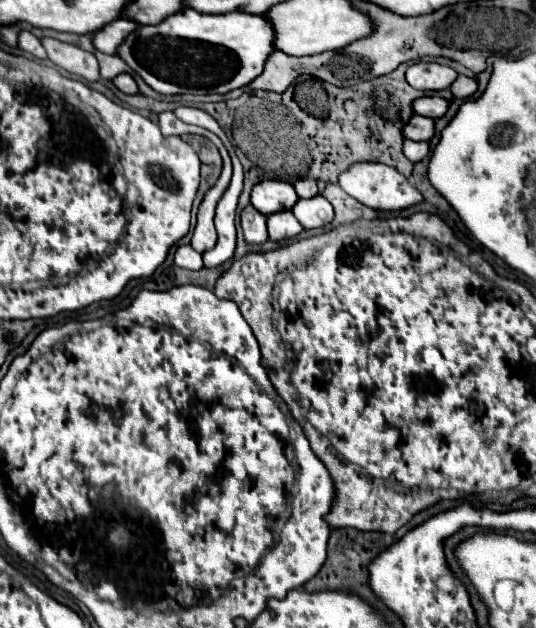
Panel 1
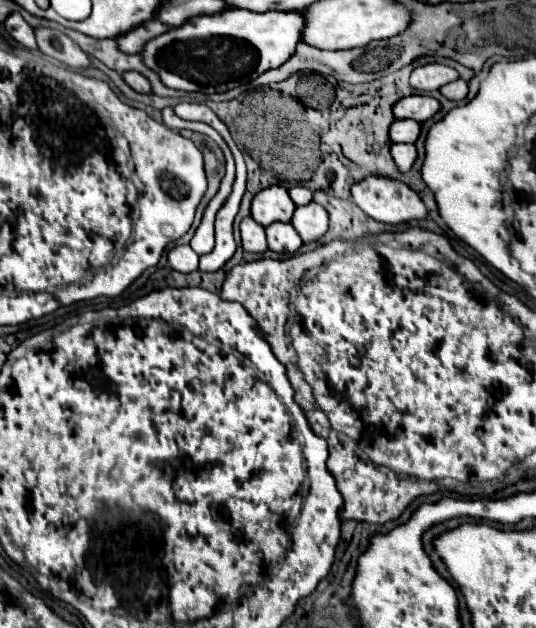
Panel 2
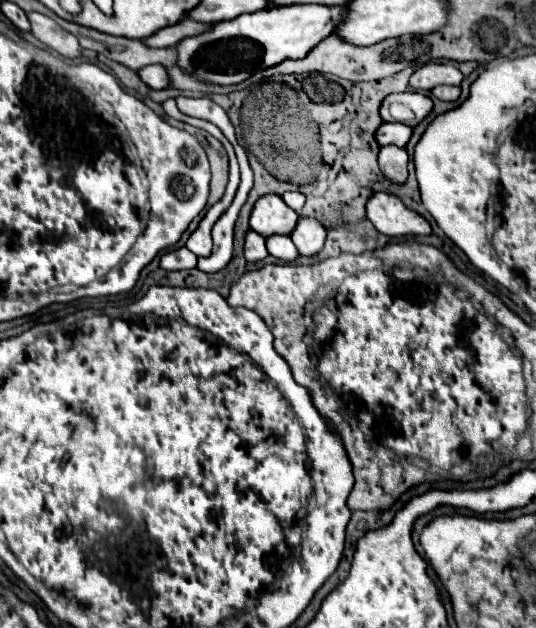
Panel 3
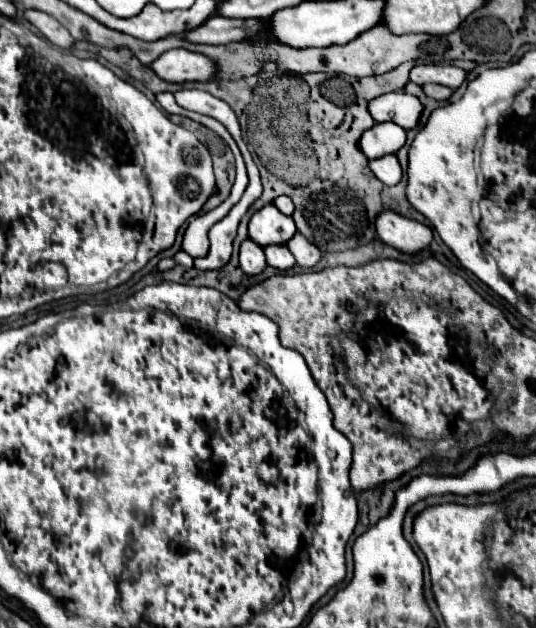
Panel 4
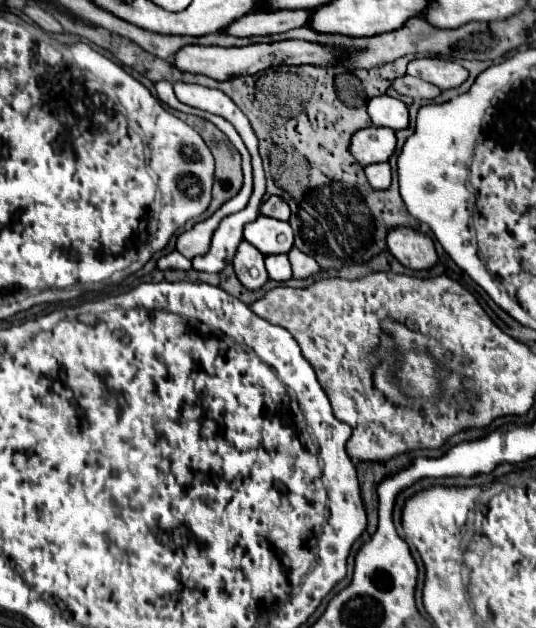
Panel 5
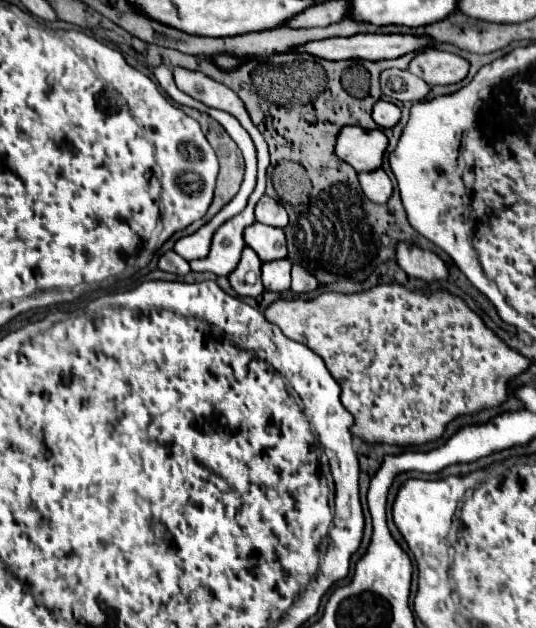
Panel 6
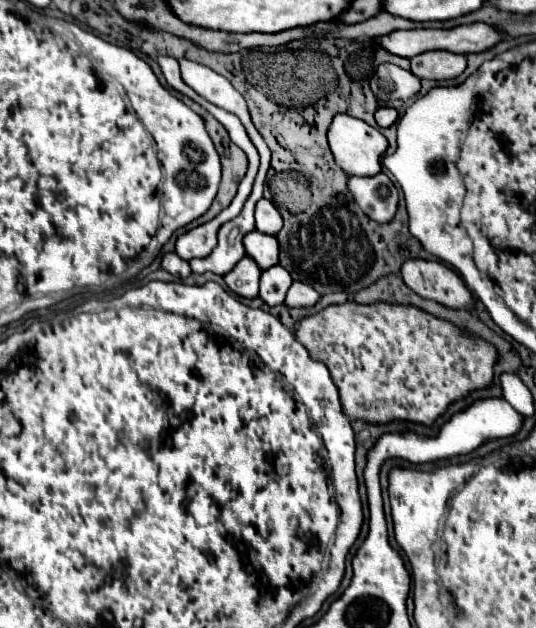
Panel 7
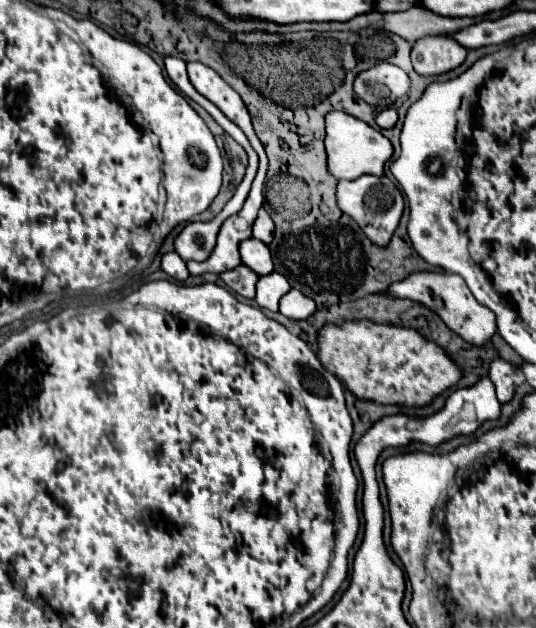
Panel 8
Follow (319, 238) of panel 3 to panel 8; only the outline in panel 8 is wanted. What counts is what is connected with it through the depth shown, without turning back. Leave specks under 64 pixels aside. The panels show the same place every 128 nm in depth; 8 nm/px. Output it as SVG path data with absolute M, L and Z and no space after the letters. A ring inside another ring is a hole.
M294 288L280 300L280 312L292 320L306 320L314 312L314 308L314 300Z

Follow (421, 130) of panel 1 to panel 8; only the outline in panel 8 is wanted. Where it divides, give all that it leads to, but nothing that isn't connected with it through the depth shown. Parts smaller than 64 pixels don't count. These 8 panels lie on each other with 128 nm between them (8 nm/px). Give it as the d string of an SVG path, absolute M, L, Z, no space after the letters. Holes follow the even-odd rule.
M330 112L326 116L326 152L328 152L328 168L330 174L344 180L360 178L362 174L384 174L384 164L392 156L392 144L384 138L376 128L366 122L346 114L346 112Z

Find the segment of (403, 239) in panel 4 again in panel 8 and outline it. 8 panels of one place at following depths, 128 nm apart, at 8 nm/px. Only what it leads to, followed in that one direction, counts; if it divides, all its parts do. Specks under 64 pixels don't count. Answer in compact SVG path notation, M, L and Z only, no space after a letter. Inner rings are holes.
M412 272L402 282L390 286L390 296L402 296L402 298L422 302L424 306L434 310L446 322L446 326L450 330L454 330L456 334L460 334L466 342L470 342L474 346L486 344L492 338L492 334L496 332L494 314L472 296L464 278L458 274L452 274L452 272Z

